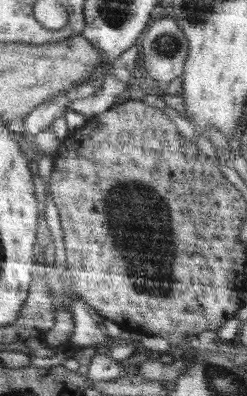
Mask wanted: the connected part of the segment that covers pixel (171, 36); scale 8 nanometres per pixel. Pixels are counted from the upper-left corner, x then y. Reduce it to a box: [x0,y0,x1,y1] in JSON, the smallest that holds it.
[139,16,189,84]

